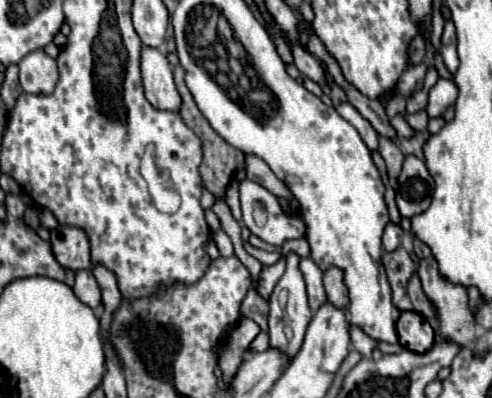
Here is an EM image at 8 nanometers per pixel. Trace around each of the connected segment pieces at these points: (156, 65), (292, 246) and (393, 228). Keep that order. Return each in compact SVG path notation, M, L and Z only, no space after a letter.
M142 48L142 82L146 100L160 110L176 112L180 94L174 84L172 66L158 48Z
M300 238L300 240L288 240L288 242L284 242L284 246L282 246L282 254L288 254L288 252L296 252L298 256L308 258L308 256L310 256L308 240L306 240L306 238Z
M388 222L388 226L384 228L384 236L382 236L384 250L388 250L388 252L396 250L396 248L400 246L400 238L402 238L402 234L404 234L404 230L402 230L398 224Z

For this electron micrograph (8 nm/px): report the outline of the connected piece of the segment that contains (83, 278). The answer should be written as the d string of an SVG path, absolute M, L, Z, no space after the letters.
M78 270L76 272L74 294L78 296L78 300L88 304L92 310L100 308L102 296L100 296L100 288L98 288L98 282L96 282L92 270Z

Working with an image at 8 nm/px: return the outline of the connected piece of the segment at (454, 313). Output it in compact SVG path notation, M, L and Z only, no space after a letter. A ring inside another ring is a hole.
M434 256L420 260L418 276L426 296L434 302L438 310L438 322L442 336L454 340L460 346L468 346L474 340L472 312L468 310L466 286L448 282L440 270Z

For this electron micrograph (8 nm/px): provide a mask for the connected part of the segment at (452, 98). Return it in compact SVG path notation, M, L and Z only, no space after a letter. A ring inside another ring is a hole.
M438 78L438 82L432 86L432 90L428 94L428 106L426 106L428 116L430 118L442 116L446 112L446 108L456 102L456 96L458 96L456 84L448 78Z

